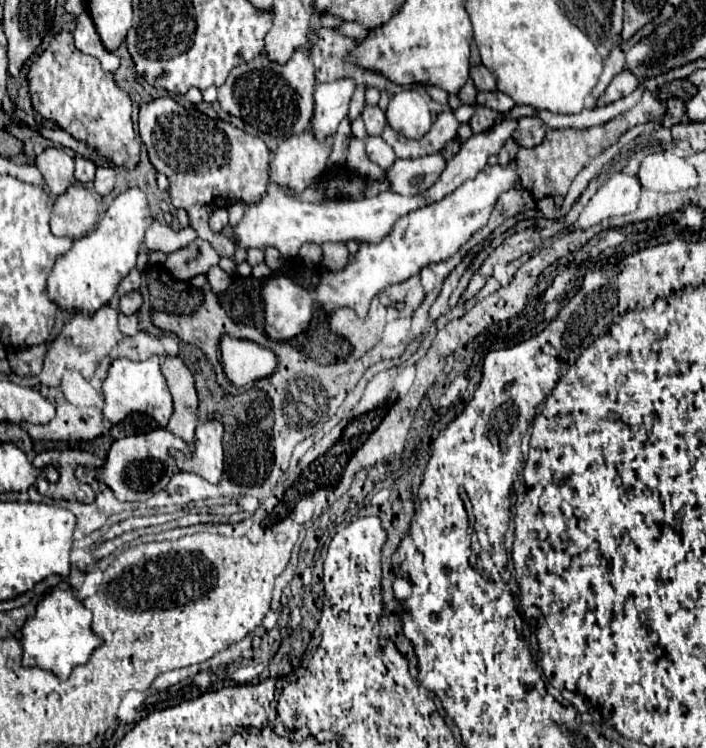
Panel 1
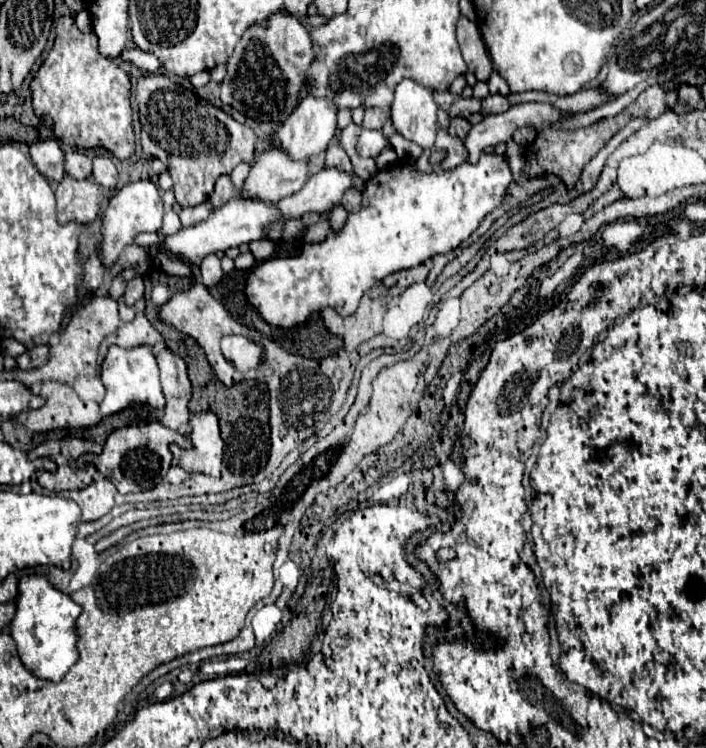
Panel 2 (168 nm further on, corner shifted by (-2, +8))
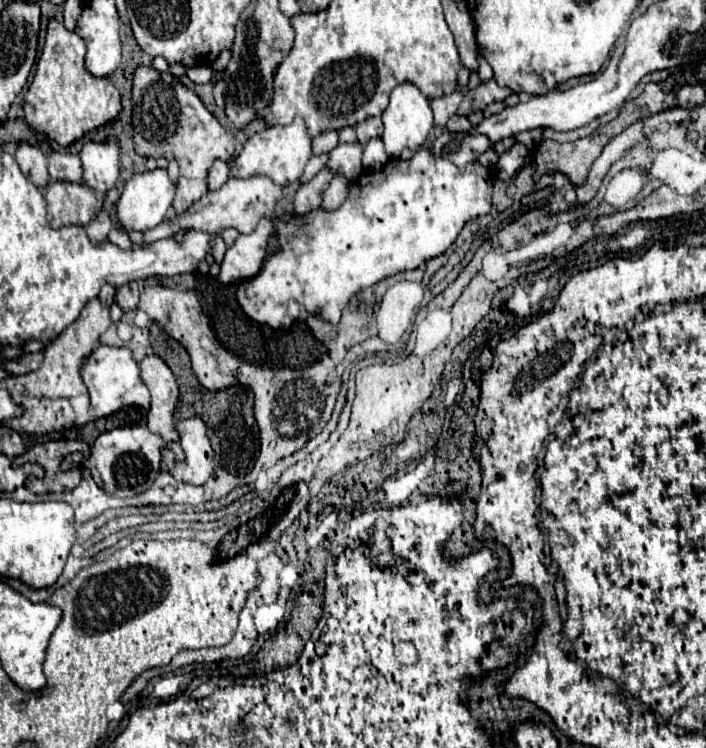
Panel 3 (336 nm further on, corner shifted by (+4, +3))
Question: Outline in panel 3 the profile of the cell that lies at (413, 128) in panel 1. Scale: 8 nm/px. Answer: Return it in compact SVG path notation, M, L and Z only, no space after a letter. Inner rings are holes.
M403 82L393 88L389 106L383 112L383 126L385 130L381 138L385 142L385 150L389 158L399 158L403 148L409 148L415 152L425 144L425 140L433 130L433 112L431 112L429 100L421 94L421 90L413 82Z

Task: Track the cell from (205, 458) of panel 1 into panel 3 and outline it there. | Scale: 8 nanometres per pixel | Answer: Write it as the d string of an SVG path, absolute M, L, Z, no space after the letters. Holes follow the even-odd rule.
M201 418L181 420L177 426L185 459L179 462L174 478L189 484L205 484L214 475L214 451Z

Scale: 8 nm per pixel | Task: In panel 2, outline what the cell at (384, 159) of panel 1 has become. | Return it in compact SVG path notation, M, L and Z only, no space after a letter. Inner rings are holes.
M363 129L357 141L357 153L359 157L377 157L387 145L387 139L383 137L381 131L375 129Z

